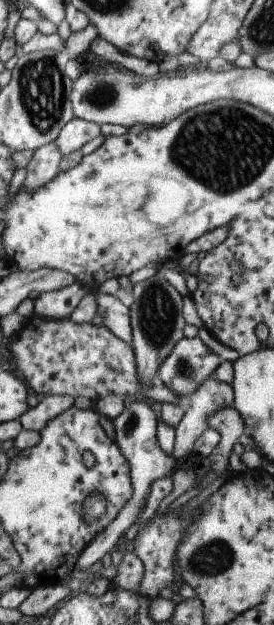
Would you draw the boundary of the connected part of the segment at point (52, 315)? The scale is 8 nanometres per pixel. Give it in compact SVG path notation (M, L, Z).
M77 281L64 288L59 288L59 290L41 292L34 300L35 308L33 314L39 314L39 318L43 316L45 320L70 318L73 310L77 308L77 304L89 292L91 291L87 287Z

